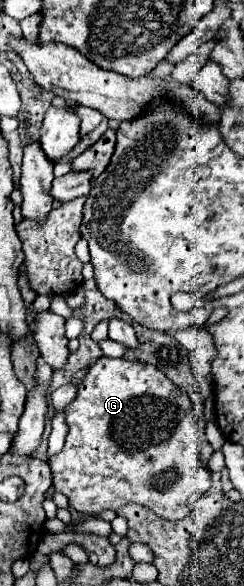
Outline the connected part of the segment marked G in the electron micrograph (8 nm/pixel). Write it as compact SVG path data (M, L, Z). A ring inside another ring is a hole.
M100 358L88 370L88 374L84 376L76 400L66 406L66 422L68 422L68 428L70 428L70 432L66 436L66 444L64 444L64 448L58 454L54 454L54 456L48 458L48 464L52 468L56 492L62 492L64 496L68 496L70 506L76 512L98 514L102 510L118 510L126 502L136 502L136 504L142 504L142 506L150 508L154 514L158 514L164 520L182 520L186 514L190 514L190 508L194 508L194 500L202 498L208 492L208 488L212 486L210 470L206 470L202 466L200 458L198 458L198 452L200 452L200 432L196 428L196 418L194 418L194 412L192 412L192 402L190 402L190 398L176 384L172 384L152 364L144 364L144 362L138 362L138 360L130 362L130 360L124 360L124 358Z

